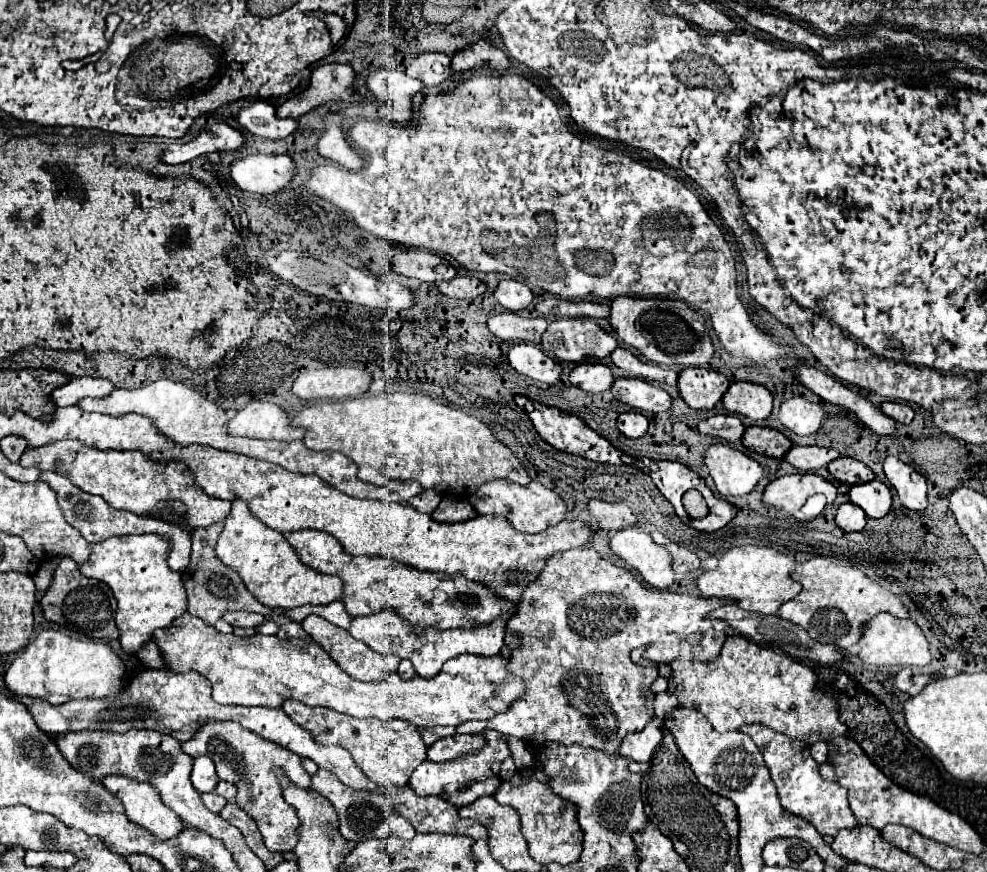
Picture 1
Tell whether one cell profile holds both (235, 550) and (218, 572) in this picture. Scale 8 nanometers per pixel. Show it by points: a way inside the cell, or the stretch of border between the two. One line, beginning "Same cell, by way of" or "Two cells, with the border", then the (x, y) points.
Two cells, with the border (224, 521), (223, 531), (215, 546), (217, 558), (223, 564), (238, 572), (245, 586), (263, 604)

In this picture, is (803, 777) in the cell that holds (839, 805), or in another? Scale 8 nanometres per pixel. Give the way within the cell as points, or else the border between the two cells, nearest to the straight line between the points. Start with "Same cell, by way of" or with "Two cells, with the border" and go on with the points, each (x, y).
Same cell, by way of (832, 802)

